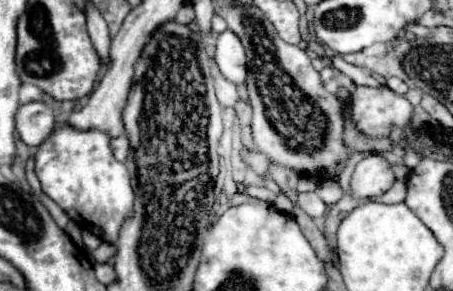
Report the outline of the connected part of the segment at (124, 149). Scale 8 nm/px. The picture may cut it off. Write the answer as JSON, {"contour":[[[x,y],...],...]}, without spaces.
{"contour":[[[126,134],[112,138],[112,152],[120,162],[126,160],[126,156],[128,156],[128,136]]]}

